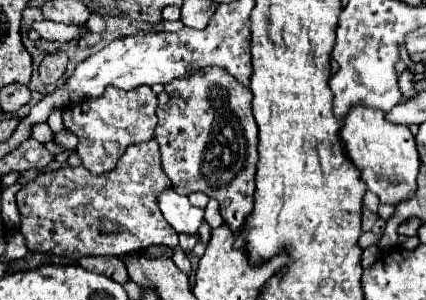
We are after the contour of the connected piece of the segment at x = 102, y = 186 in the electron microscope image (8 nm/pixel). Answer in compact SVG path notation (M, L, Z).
M156 140L130 146L126 154L118 160L116 168L104 176L92 176L84 166L78 168L64 166L56 172L42 172L16 192L16 206L20 212L20 232L26 238L28 250L66 256L72 260L80 260L82 256L106 256L106 254L124 256L126 252L136 252L140 248L158 244L172 250L172 260L182 272L190 272L191 263L184 250L180 248L178 234L158 212L156 198L158 190L162 188L170 188L170 180L162 172Z

